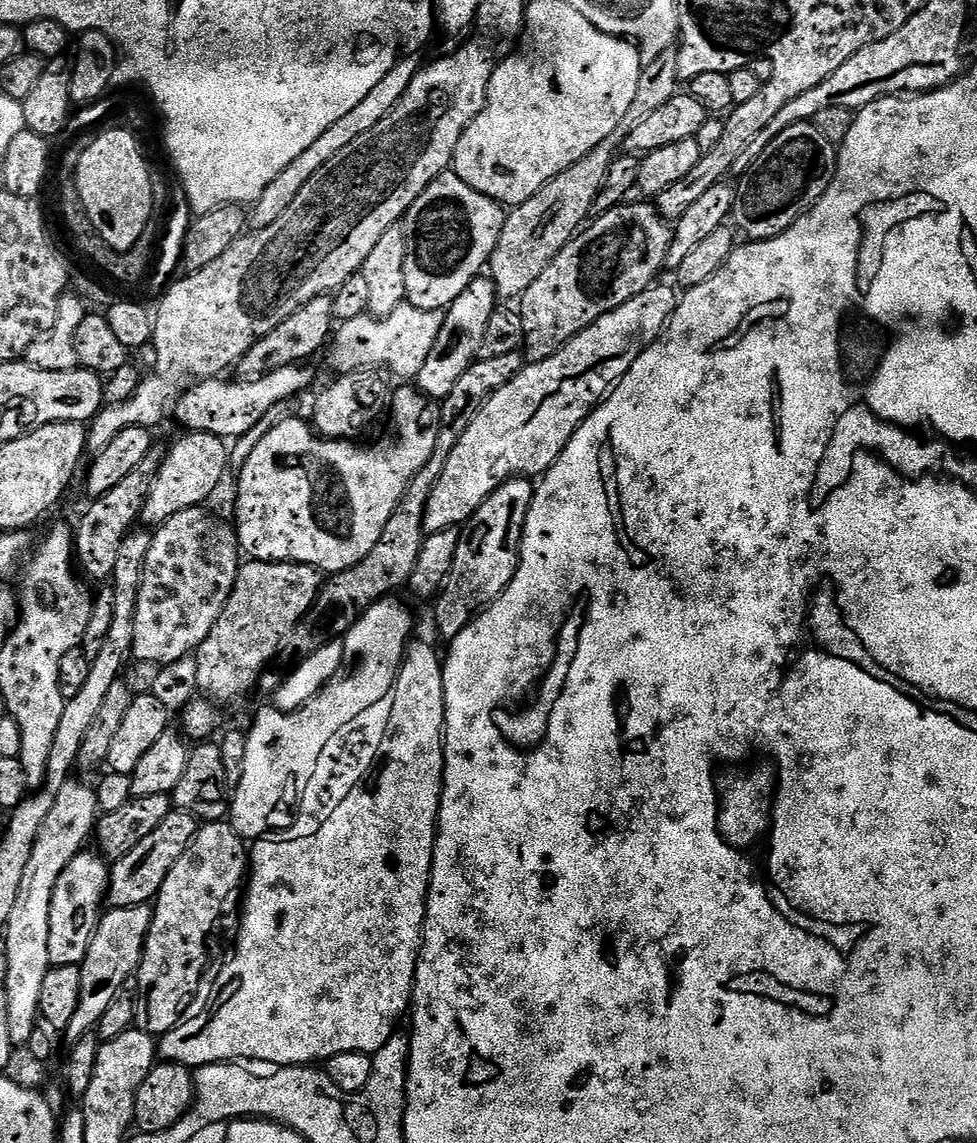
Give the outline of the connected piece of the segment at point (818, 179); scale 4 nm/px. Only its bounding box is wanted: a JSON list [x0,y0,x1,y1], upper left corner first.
[735,123,837,241]

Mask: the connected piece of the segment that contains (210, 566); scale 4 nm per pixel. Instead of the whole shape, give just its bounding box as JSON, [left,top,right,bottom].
[132,506,242,666]

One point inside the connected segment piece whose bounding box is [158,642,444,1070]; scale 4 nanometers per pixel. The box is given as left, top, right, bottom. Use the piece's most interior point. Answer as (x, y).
(331, 934)

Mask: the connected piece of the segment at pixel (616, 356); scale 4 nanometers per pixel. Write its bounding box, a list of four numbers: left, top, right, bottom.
[424,282,678,533]

